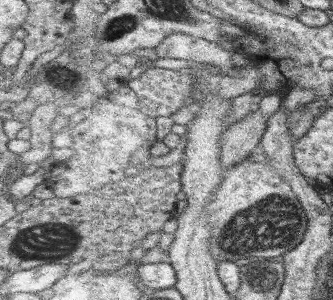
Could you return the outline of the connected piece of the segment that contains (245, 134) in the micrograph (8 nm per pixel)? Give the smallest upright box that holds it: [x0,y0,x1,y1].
[221,109,268,170]

